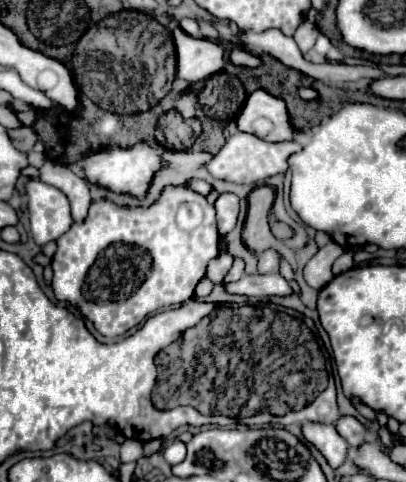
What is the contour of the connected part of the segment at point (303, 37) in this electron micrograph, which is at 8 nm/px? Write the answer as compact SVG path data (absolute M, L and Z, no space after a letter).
M302 22L300 26L298 26L298 30L296 30L296 34L294 34L294 40L296 40L296 44L298 44L298 48L302 50L302 52L308 52L312 46L314 46L314 42L316 42L316 36L318 36L318 28L312 24L312 22Z

